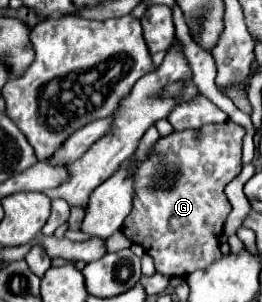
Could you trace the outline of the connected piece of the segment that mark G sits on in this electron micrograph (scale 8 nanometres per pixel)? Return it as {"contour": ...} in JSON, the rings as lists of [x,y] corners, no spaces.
{"contour":[[[232,121],[220,125],[204,125],[200,129],[172,131],[160,137],[152,153],[136,163],[134,167],[134,209],[122,225],[122,233],[144,247],[144,251],[154,259],[156,271],[168,277],[180,277],[194,273],[196,269],[206,269],[210,263],[222,257],[220,237],[224,221],[232,211],[232,205],[224,193],[224,187],[242,171],[242,137],[244,127]]]}

